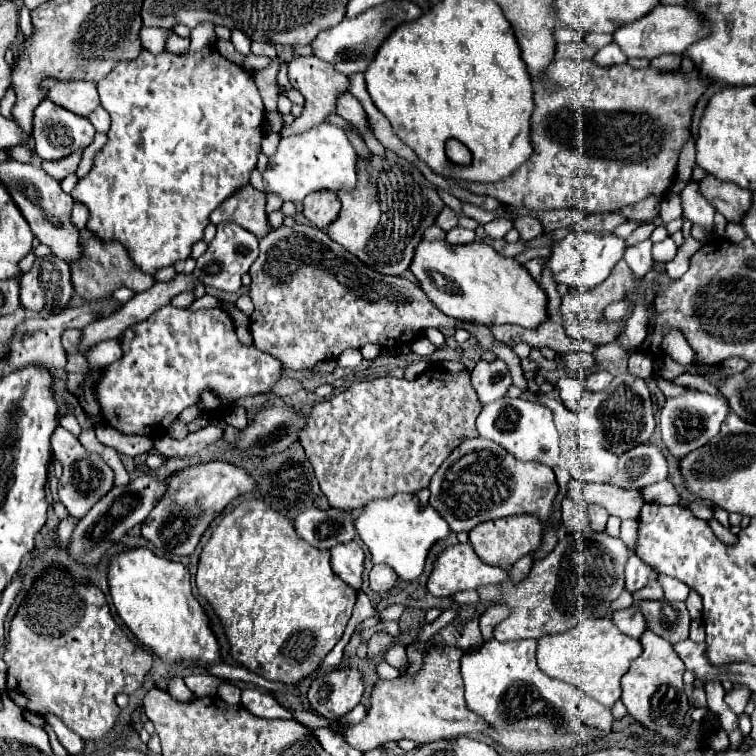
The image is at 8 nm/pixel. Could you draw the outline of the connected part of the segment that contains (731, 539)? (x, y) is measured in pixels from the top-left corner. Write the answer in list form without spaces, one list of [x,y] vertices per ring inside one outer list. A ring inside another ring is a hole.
[[[711,520],[709,522],[709,526],[711,526],[711,530],[713,530],[713,534],[723,542],[723,544],[727,544],[727,546],[733,546],[735,544],[735,534],[731,534],[729,532],[729,528],[725,528],[725,526],[721,526],[717,520]]]

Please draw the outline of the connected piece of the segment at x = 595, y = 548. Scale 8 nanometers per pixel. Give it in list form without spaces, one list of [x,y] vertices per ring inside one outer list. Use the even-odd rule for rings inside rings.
[[[589,532],[585,538],[581,534],[565,536],[563,540],[557,542],[555,550],[547,558],[543,558],[541,562],[537,562],[531,568],[531,572],[527,574],[527,578],[521,584],[511,586],[511,582],[507,580],[505,584],[499,584],[499,586],[478,588],[480,603],[493,602],[494,605],[507,605],[513,608],[511,616],[495,626],[493,638],[499,642],[521,640],[521,638],[541,638],[547,634],[565,632],[565,630],[573,628],[577,622],[581,622],[583,618],[607,616],[609,604],[623,592],[623,566],[625,566],[627,558],[629,558],[627,546],[619,538],[611,538],[605,532],[601,532],[601,534]]]

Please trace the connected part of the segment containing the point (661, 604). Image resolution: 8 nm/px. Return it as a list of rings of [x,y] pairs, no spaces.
[[[643,600],[635,604],[639,612],[645,616],[651,632],[667,638],[671,644],[689,638],[689,612],[685,602],[669,602],[669,600]]]

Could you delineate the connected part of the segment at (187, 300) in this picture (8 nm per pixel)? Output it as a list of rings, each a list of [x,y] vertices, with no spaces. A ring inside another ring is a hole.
[[[193,290],[185,291],[175,298],[173,298],[170,302],[170,305],[176,308],[188,308],[195,301]]]

